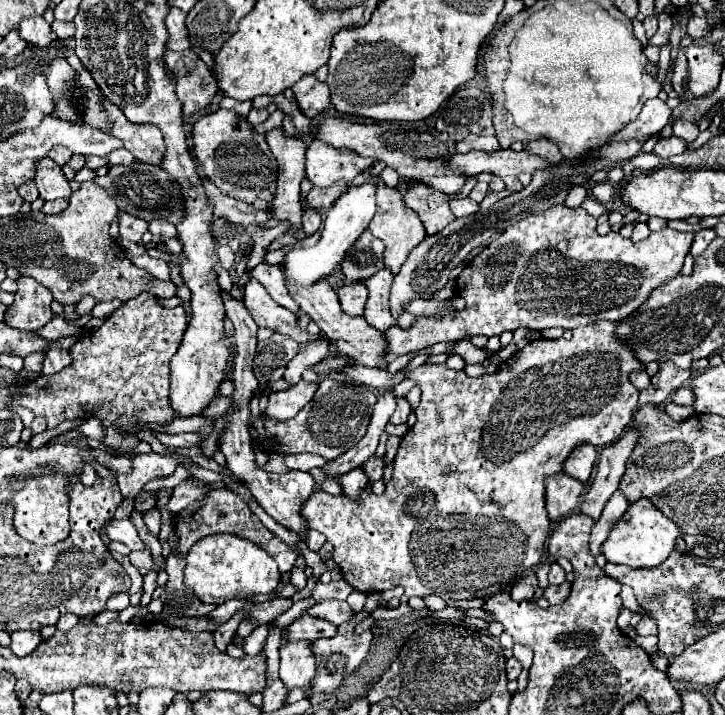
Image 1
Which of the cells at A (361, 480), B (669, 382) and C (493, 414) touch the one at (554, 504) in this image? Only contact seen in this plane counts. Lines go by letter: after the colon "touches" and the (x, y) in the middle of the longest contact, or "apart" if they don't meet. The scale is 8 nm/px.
A: apart
B: apart
C: touches (545, 497)

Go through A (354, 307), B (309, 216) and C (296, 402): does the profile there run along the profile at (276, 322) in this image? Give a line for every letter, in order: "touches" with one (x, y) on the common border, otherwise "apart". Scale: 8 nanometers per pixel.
A: apart
B: apart
C: apart

